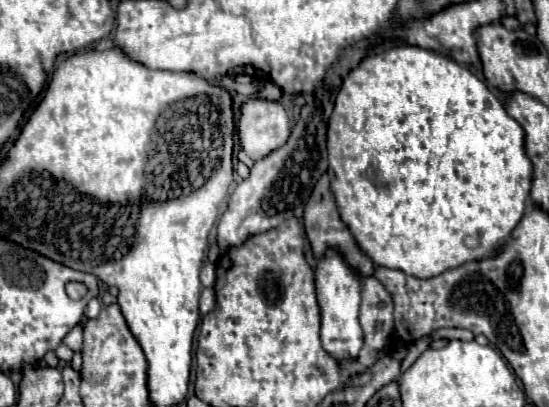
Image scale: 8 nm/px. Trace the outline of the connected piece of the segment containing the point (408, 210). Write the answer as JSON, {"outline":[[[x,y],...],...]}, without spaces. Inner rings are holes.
{"outline":[[[396,45],[388,51],[378,51],[370,57],[366,57],[350,75],[344,79],[342,89],[338,91],[334,111],[328,121],[328,175],[330,175],[330,189],[340,213],[340,219],[348,225],[350,233],[354,235],[360,249],[376,263],[390,269],[400,269],[408,275],[428,279],[436,277],[448,269],[460,267],[468,261],[484,259],[492,253],[492,249],[498,243],[504,243],[512,229],[520,223],[526,199],[530,193],[530,175],[532,175],[532,163],[524,151],[524,131],[522,127],[506,113],[502,101],[488,89],[486,83],[482,83],[472,71],[454,59],[436,53],[432,49],[422,49],[416,45]],[[474,235],[482,243],[478,249],[464,247],[464,237]]]}

